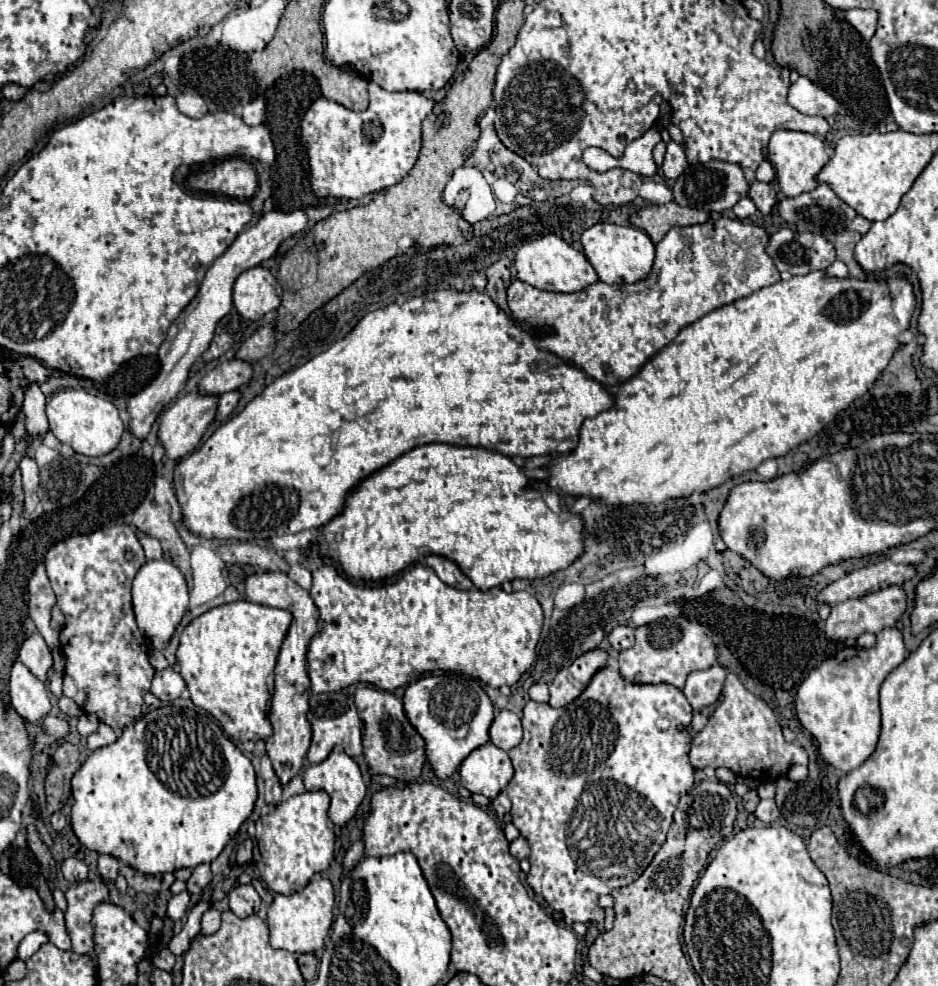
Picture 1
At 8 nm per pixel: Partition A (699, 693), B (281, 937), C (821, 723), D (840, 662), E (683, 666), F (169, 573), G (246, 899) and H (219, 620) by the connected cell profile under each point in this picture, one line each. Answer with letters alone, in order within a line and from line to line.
A
B
C D
E
F
G
H

